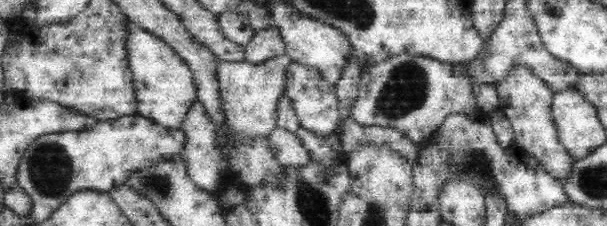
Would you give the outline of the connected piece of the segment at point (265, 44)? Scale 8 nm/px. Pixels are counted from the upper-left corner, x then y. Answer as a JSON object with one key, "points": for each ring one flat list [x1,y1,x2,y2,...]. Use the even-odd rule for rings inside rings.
{"points":[[274,26,258,35,253,35,246,44,243,44,243,47,243,60,250,64,262,64,265,60,285,54,279,32]]}

